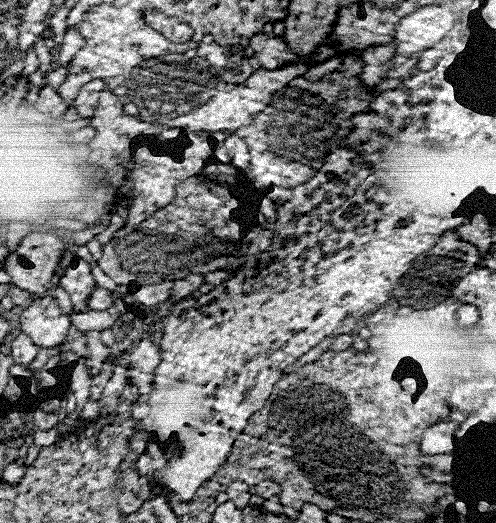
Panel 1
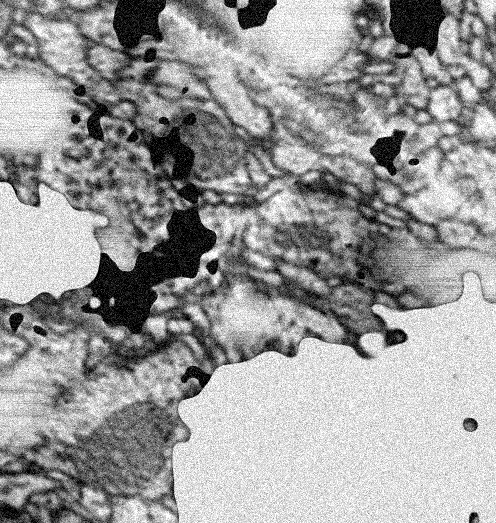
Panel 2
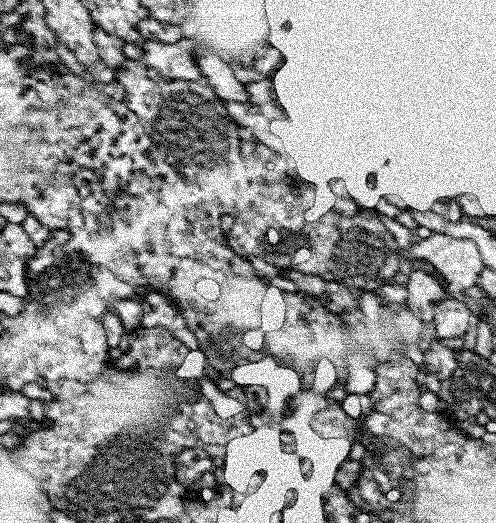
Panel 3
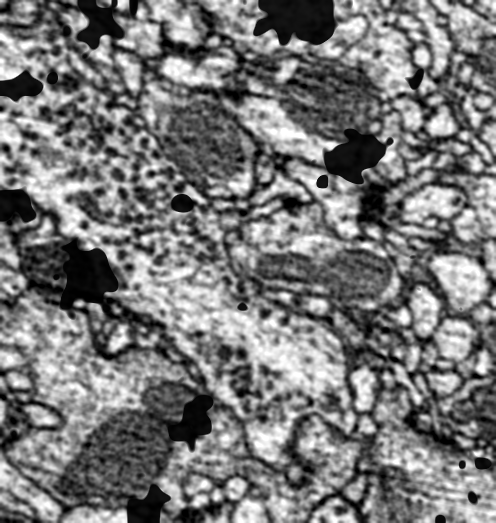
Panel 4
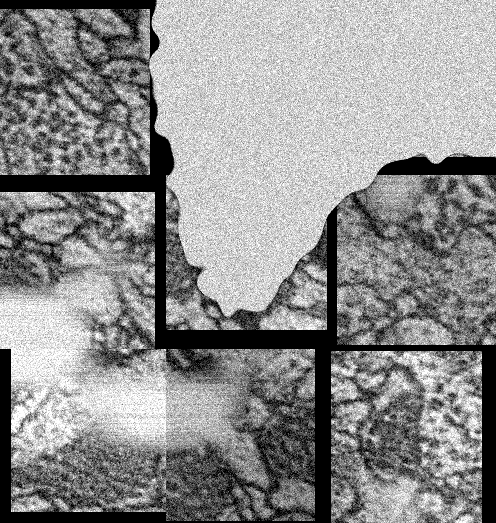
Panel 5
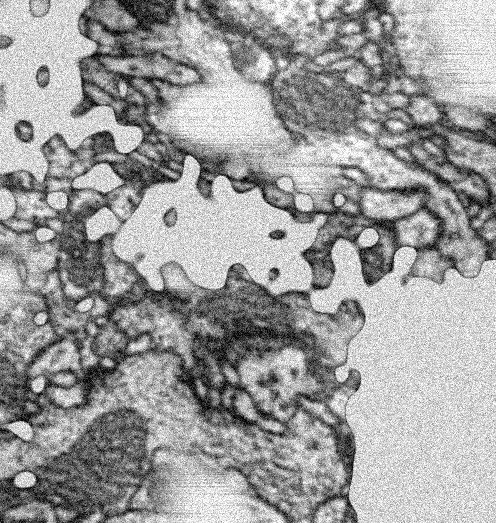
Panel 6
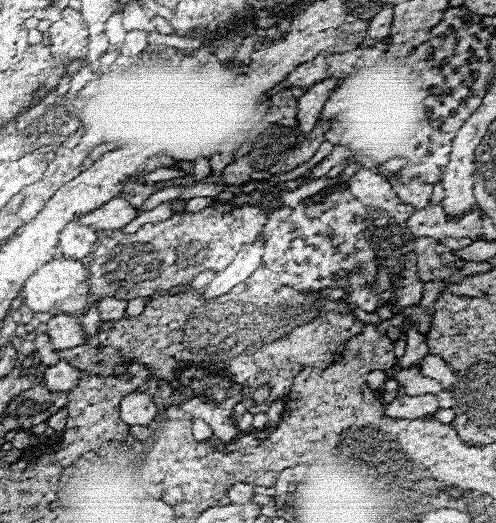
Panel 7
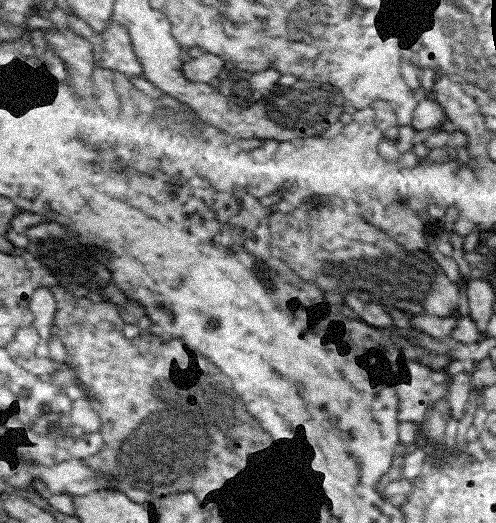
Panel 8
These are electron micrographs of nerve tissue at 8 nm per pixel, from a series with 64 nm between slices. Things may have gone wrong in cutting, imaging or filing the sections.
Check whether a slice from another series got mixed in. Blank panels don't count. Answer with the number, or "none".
none

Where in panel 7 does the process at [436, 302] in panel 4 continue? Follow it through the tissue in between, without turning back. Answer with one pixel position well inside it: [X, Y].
[65, 332]

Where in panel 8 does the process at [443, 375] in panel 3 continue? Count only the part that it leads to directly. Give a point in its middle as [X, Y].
[495, 401]

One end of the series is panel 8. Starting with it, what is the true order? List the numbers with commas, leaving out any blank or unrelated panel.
8, 1, 4, 3, 2, 5, 6, 7

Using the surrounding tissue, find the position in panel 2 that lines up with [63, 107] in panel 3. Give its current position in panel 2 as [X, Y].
[69, 130]

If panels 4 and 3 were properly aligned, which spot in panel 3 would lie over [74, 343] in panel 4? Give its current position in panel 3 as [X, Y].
[87, 353]

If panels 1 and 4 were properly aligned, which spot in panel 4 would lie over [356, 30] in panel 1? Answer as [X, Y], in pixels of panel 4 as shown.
[148, 47]

